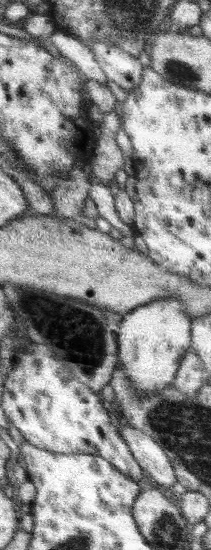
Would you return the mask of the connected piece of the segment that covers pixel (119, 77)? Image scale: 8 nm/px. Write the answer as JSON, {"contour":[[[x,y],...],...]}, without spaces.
{"contour":[[[93,41],[88,47],[96,59],[100,60],[101,69],[111,81],[129,91],[140,82],[143,66],[133,54],[127,53],[113,45]]]}

